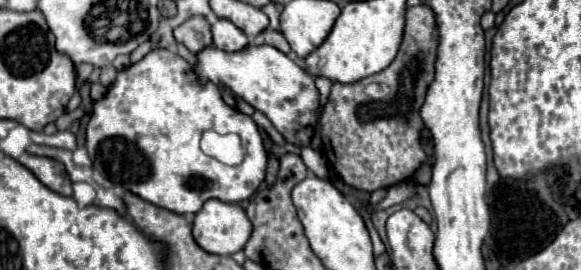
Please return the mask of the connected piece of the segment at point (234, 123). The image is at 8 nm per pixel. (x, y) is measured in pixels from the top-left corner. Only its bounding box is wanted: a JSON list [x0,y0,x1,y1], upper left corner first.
[85,48,267,214]

